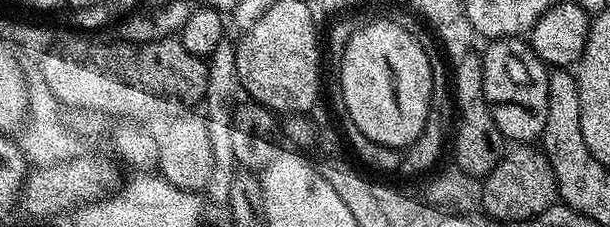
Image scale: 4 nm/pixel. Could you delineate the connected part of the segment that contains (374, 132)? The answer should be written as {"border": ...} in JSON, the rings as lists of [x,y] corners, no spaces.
{"border":[[[376,20],[365,28],[357,27],[344,46],[344,54],[339,61],[340,92],[344,95],[343,111],[354,118],[354,126],[379,144],[385,144],[397,150],[407,149],[422,134],[424,123],[430,110],[432,97],[432,71],[430,58],[420,44],[417,33],[407,32],[400,24],[392,20]]]}

